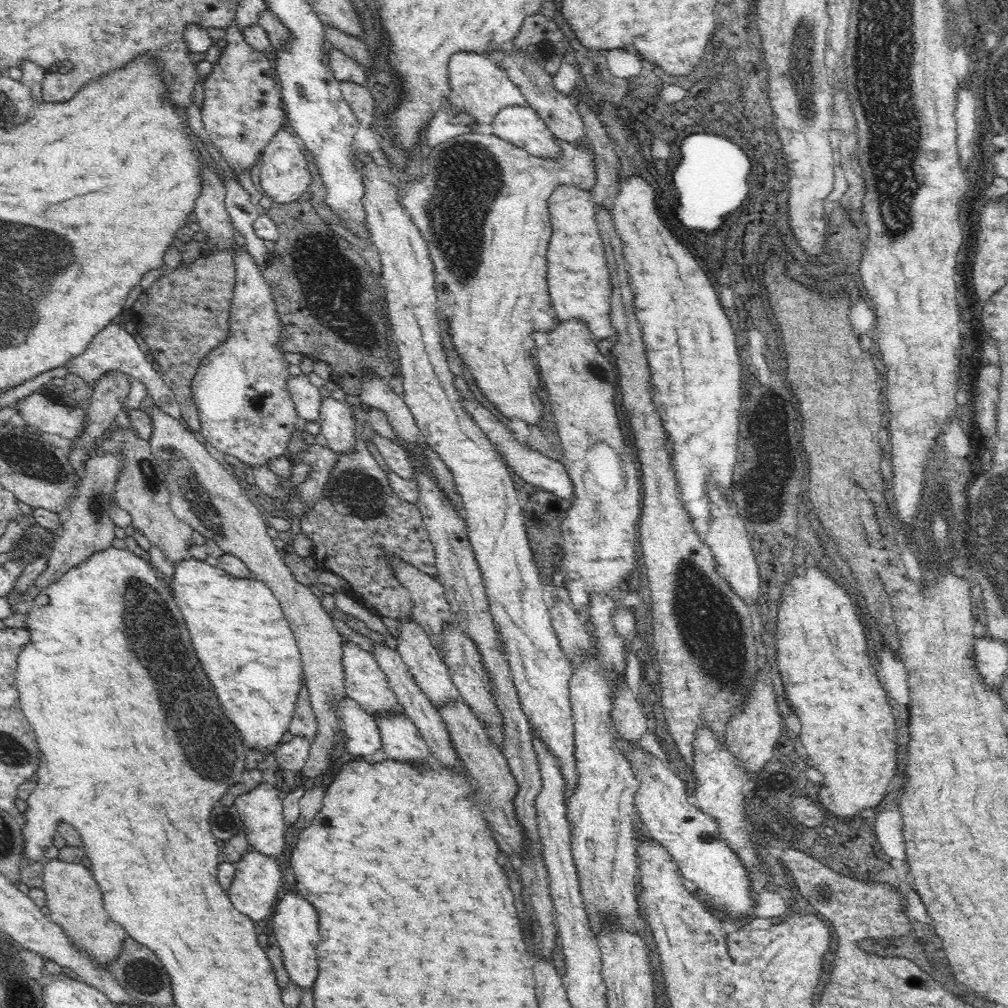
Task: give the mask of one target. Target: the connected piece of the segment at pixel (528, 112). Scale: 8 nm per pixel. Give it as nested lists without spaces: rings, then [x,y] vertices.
[[[508,105],[498,110],[489,128],[495,136],[532,156],[558,158],[562,155],[558,138],[531,107]]]

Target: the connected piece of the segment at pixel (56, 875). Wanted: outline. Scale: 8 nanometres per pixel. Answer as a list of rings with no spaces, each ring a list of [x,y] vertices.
[[[62,858],[43,860],[43,892],[46,895],[49,918],[62,927],[80,953],[100,969],[109,966],[123,953],[124,941],[130,937],[103,909],[103,894],[93,873],[80,863],[62,861]]]

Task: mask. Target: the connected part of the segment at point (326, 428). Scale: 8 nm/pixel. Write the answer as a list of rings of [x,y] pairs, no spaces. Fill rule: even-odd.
[[[334,397],[322,398],[318,423],[327,446],[338,453],[354,449],[354,415],[352,407]]]

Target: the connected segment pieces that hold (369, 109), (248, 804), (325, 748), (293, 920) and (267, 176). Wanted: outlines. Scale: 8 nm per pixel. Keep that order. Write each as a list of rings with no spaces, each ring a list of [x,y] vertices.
[[[340,81],[342,96],[350,105],[361,127],[370,128],[374,122],[376,102],[368,91],[367,85],[361,85],[352,81]]]
[[[262,781],[251,791],[236,797],[234,805],[242,819],[249,848],[275,858],[278,858],[278,854],[284,850],[284,842],[286,842],[284,836],[286,836],[287,826],[283,815],[282,800],[280,799],[282,789],[280,786]]]
[[[155,404],[153,407],[144,408],[146,414],[150,416],[153,431],[149,438],[151,450],[153,452],[164,452],[166,450],[178,450],[188,464],[192,466],[196,480],[206,488],[210,502],[216,506],[216,510],[222,516],[222,534],[228,540],[220,540],[220,546],[224,544],[224,552],[236,555],[251,570],[254,578],[262,580],[274,596],[280,600],[282,610],[286,618],[290,618],[290,626],[294,626],[294,636],[302,654],[302,666],[304,666],[304,680],[310,693],[310,702],[314,709],[318,721],[318,734],[310,747],[310,758],[302,767],[301,778],[314,779],[328,767],[328,756],[330,748],[336,743],[334,734],[340,731],[340,721],[334,715],[333,703],[344,698],[344,671],[342,666],[344,638],[338,634],[333,624],[333,618],[320,604],[320,599],[315,596],[306,586],[298,584],[294,579],[294,573],[284,563],[282,552],[276,549],[272,543],[273,538],[266,533],[266,520],[258,511],[258,508],[250,501],[243,490],[243,486],[236,481],[232,474],[229,474],[228,467],[220,464],[216,458],[202,445],[200,440],[194,437],[193,431],[185,424],[182,419],[176,419],[164,412]]]
[[[294,894],[282,896],[273,911],[274,938],[282,951],[285,969],[292,982],[306,990],[306,986],[310,986],[310,978],[314,978],[314,942],[318,942],[318,912],[306,900]]]
[[[280,130],[274,135],[272,142],[263,150],[262,160],[260,161],[260,185],[266,196],[270,197],[274,203],[294,204],[304,192],[308,191],[311,184],[311,175],[308,172],[308,162],[306,157],[300,150],[300,144],[296,142],[300,140],[292,134],[288,134],[286,130]]]

